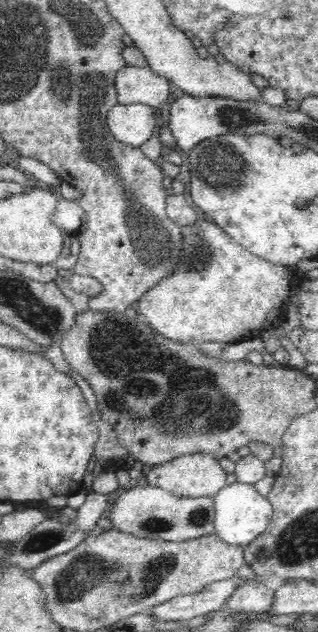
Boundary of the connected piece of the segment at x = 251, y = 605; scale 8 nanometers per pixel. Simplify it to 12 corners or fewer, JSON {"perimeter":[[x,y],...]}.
{"perimeter":[[263,580],[236,587],[224,608],[248,614],[271,608],[275,591]]}

